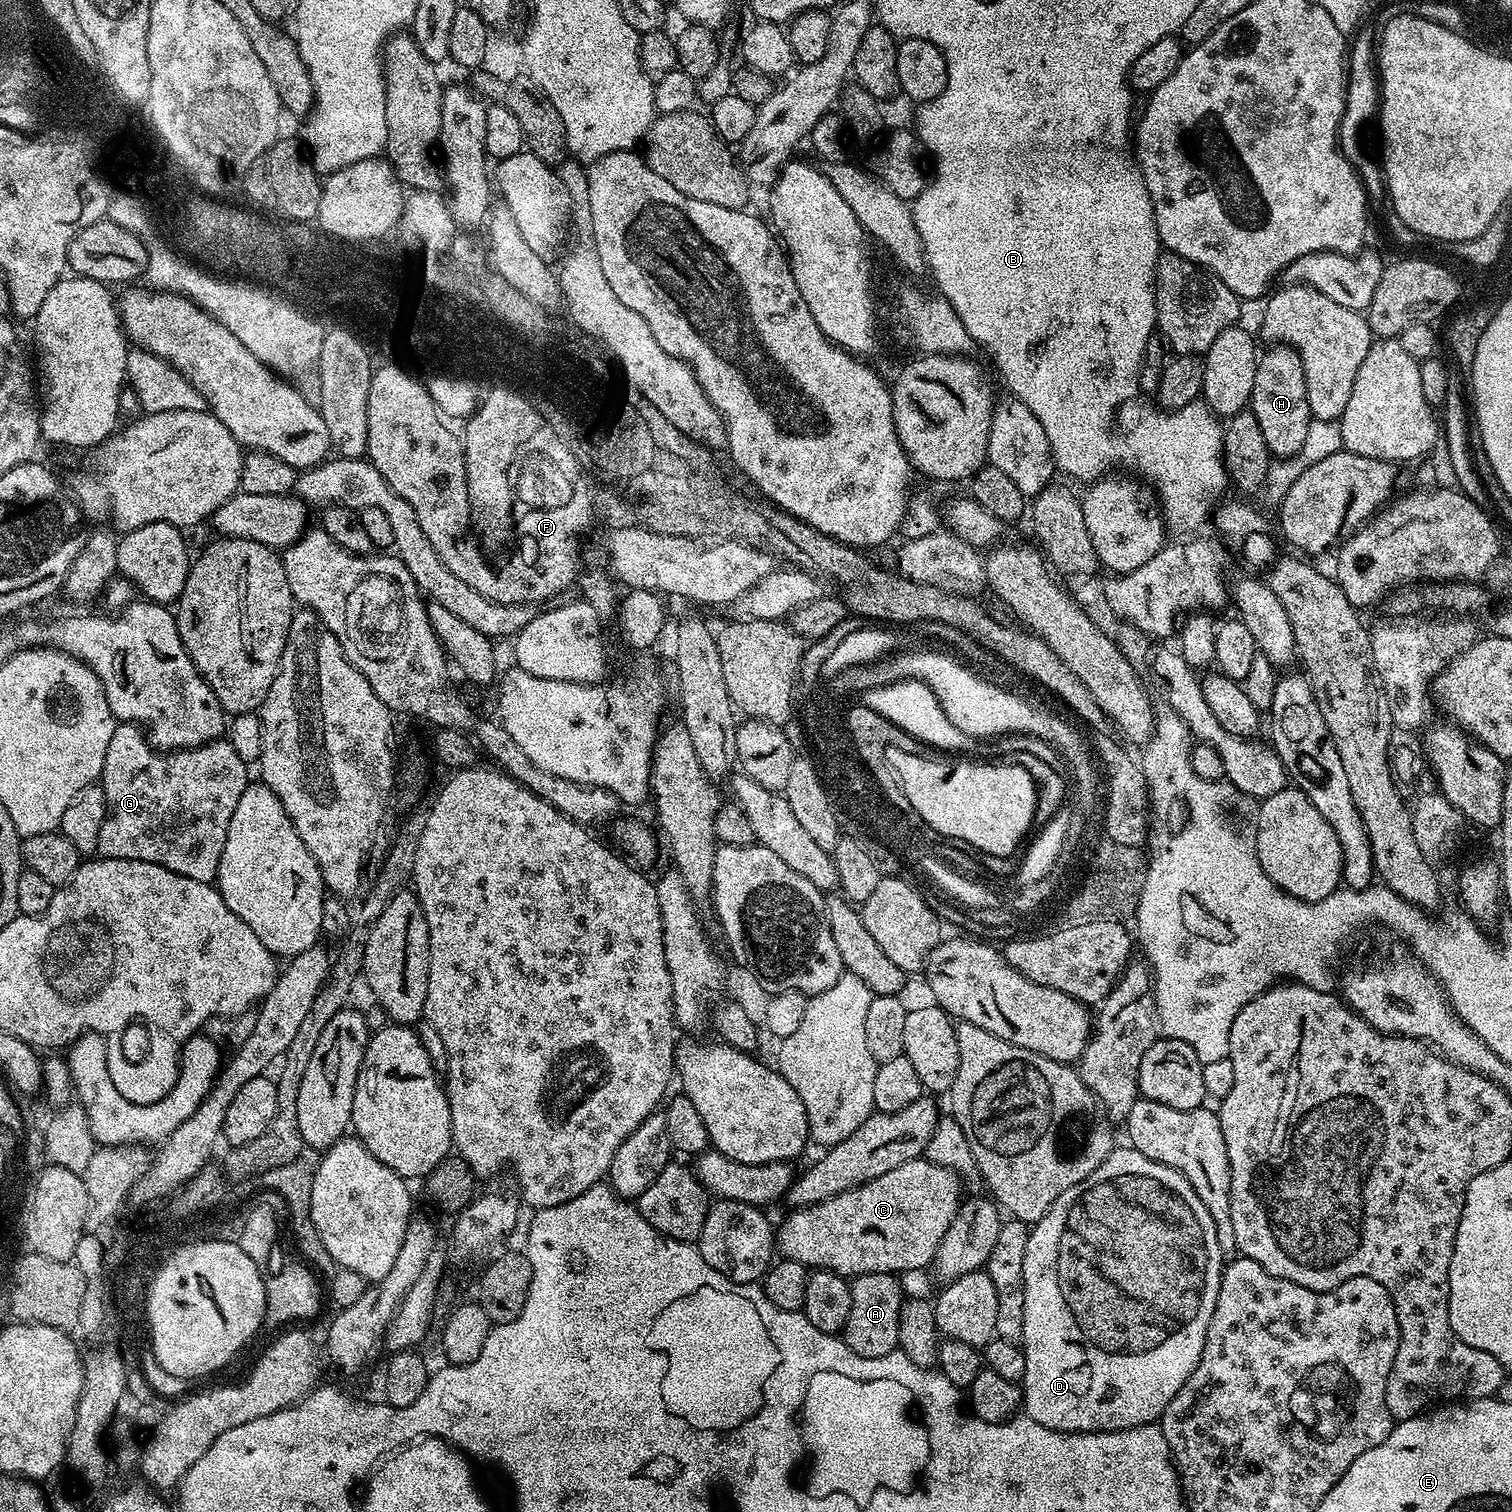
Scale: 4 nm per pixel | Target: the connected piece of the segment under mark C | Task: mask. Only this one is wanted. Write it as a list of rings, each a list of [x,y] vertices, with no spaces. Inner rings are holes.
[[[923,1158],[902,1162],[902,1166],[894,1166],[890,1174],[882,1174],[862,1186],[831,1196],[821,1204],[810,1204],[807,1208],[789,1211],[789,1216],[778,1224],[778,1231],[774,1236],[779,1255],[785,1260],[802,1262],[809,1270],[837,1272],[845,1278],[875,1272],[901,1274],[900,1272],[916,1272],[927,1264],[929,1267],[935,1261],[938,1246],[960,1209],[960,1184],[962,1185],[961,1177],[951,1168],[931,1164]]]

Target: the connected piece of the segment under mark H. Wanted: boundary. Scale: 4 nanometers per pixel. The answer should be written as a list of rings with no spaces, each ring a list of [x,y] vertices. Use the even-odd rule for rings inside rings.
[[[1276,346],[1273,352],[1259,357],[1254,370],[1254,390],[1250,407],[1254,418],[1258,418],[1258,427],[1262,430],[1262,438],[1266,438],[1269,453],[1276,458],[1296,458],[1304,448],[1308,437],[1308,428],[1312,425],[1313,414],[1306,394],[1306,370],[1302,370],[1300,357],[1287,346]]]

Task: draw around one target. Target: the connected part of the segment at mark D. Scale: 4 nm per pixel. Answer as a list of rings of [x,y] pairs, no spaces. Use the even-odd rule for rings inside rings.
[[[1131,1146],[1113,1147],[1111,1154],[1078,1186],[1070,1186],[1050,1206],[1038,1223],[1031,1225],[1026,1244],[1024,1275],[1024,1339],[1022,1347],[1026,1358],[1026,1374],[1022,1381],[1022,1412],[1030,1420],[1055,1432],[1121,1432],[1143,1424],[1155,1424],[1170,1406],[1174,1394],[1182,1390],[1186,1378],[1194,1374],[1198,1358],[1206,1346],[1206,1330],[1218,1302],[1220,1274],[1225,1256],[1220,1253],[1214,1218],[1202,1206],[1202,1198],[1194,1194],[1190,1182],[1170,1166],[1146,1158]]]

